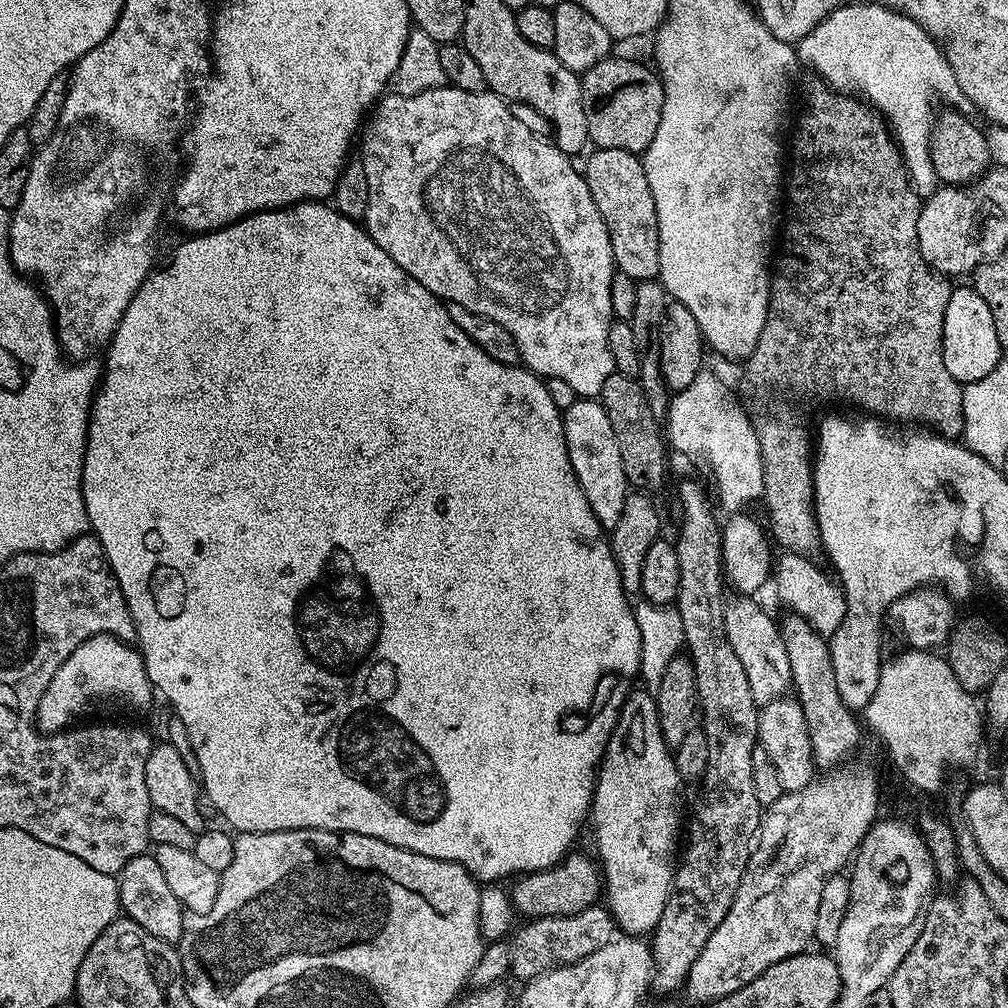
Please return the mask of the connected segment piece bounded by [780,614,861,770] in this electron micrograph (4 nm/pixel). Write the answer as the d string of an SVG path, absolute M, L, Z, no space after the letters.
M788 614L785 617L780 624L780 634L786 644L786 658L790 658L794 699L802 706L806 718L812 762L817 769L832 770L843 765L847 761L844 759L859 746L861 721L857 713L842 702L842 694L838 694L838 666L832 660L829 641L815 632L801 616Z

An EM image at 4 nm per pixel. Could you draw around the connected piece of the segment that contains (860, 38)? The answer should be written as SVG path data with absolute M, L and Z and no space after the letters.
M846 2L800 40L798 56L801 61L812 63L813 70L820 75L817 77L829 88L863 98L887 119L916 191L927 198L938 184L932 165L934 125L924 124L924 112L928 112L930 106L928 92L924 92L924 84L920 84L920 80L916 80L916 84L912 84L912 80L904 84L904 72L900 72L900 68L916 68L916 72L924 68L924 56L916 56L916 60L900 60L900 28L916 36L918 25L917 20L909 20L907 16L896 20L896 9L886 8L880 2Z

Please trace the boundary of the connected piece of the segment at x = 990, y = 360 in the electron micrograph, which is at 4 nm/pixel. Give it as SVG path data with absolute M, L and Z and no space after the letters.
M956 286L952 289L950 302L946 302L942 358L946 362L946 370L954 374L961 386L986 378L990 370L994 370L994 366L1000 364L1002 353L998 346L998 333L994 330L994 318L975 287Z

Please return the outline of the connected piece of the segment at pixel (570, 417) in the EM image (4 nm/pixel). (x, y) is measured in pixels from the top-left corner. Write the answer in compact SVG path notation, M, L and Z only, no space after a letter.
M578 398L574 406L563 409L562 415L570 466L578 478L582 494L586 494L586 502L590 502L590 510L594 510L594 518L598 518L601 528L614 529L618 526L618 518L622 518L622 506L626 506L630 495L626 470L622 470L622 454L618 454L618 438L614 438L614 426L610 426L610 418L606 418L606 410L596 398Z

